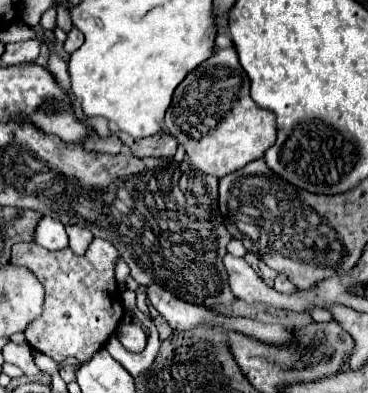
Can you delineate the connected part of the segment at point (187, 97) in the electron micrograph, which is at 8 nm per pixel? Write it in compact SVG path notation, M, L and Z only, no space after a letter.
M235 48L217 50L207 62L199 64L187 78L177 86L173 102L165 114L165 128L185 146L185 152L191 160L191 166L203 174L223 178L253 160L259 160L263 152L275 142L275 114L271 110L259 108L249 96L249 78L237 60Z

